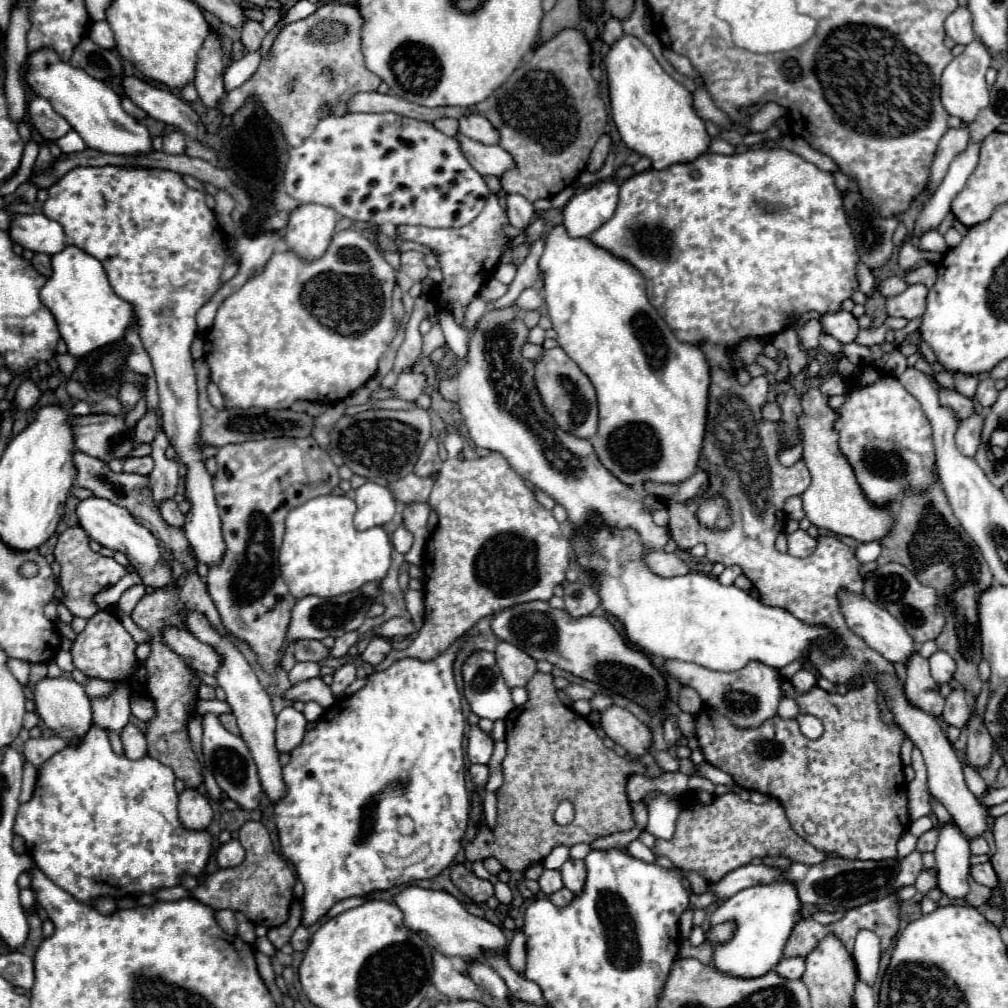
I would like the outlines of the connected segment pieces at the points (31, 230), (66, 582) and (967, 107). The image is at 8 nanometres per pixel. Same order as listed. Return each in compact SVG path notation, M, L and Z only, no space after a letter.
M12 214L8 236L12 242L44 254L56 254L66 246L64 230L58 222L46 218L44 214Z
M72 526L58 536L58 542L54 548L54 558L60 562L60 568L62 568L60 584L64 590L64 606L68 606L68 610L74 616L82 616L86 620L98 612L98 606L94 604L92 596L96 592L102 592L104 586L114 586L126 574L126 568L120 566L114 558L104 558L102 554L90 550L88 536L80 526Z
M976 40L970 42L962 54L954 56L954 60L944 68L940 78L940 102L950 116L956 116L966 122L974 122L978 112L990 104L988 86L984 80L988 68L990 68L990 54Z

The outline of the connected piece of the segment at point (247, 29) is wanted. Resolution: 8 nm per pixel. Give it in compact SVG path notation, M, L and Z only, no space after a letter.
M248 20L242 26L242 42L244 42L244 46L246 46L248 52L258 52L260 46L262 46L264 36L266 36L266 32L264 32L262 24L256 22L256 20Z

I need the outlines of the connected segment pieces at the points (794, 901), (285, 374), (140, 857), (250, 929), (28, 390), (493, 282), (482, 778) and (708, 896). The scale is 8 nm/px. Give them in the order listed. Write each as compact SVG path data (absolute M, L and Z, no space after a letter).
M790 882L752 886L724 900L722 906L718 906L712 912L710 924L716 926L722 922L734 922L736 930L732 940L714 946L712 954L714 968L718 972L732 974L736 978L758 978L774 970L776 964L784 958L784 944L798 920L800 906L802 904L798 900L796 888Z
M352 228L336 232L332 236L332 242L330 242L328 250L324 252L324 256L320 256L320 258L316 258L312 262L302 260L292 250L274 252L272 258L266 262L264 270L260 274L254 274L238 292L230 294L222 302L222 306L216 312L214 324L212 324L210 332L208 332L208 338L204 342L204 360L210 366L210 378L212 378L212 382L220 388L220 392L224 396L226 408L278 410L278 408L290 408L296 400L336 404L336 402L342 402L344 398L348 398L354 390L358 390L360 386L364 386L374 376L380 358L384 356L388 344L396 336L396 320L394 320L394 314L392 314L392 288L394 288L394 282L396 282L396 272L382 258L380 250L372 242L368 242L368 238L362 232L352 230Z
M92 724L88 734L78 744L68 744L64 750L52 754L52 758L48 758L48 762L38 766L34 794L28 802L20 804L18 814L16 814L16 822L14 822L14 834L24 838L28 854L36 862L36 866L40 866L40 870L54 884L64 888L70 896L74 896L82 904L92 904L92 900L102 898L102 896L104 898L122 898L124 894L130 894L130 896L154 894L158 888L178 886L184 876L200 876L204 872L204 868L210 860L210 852L212 852L212 836L208 830L188 830L180 824L180 820L178 820L178 794L176 794L174 784L172 784L174 780L176 780L176 776L172 774L172 770L168 766L164 766L162 762L158 762L156 758L144 756L140 760L130 760L124 754L116 754L110 746L106 730L100 730L100 726Z
M236 912L236 920L238 920L238 936L240 938L256 938L256 934L254 934L254 924L252 922L248 922L248 918L244 918L244 914L240 914L240 912Z
M22 380L22 384L16 390L16 398L14 404L18 406L18 410L28 410L32 408L40 398L40 390L32 380Z
M490 278L490 280L484 284L484 288L480 290L480 298L484 298L484 300L498 300L498 298L504 296L506 292L508 292L508 286L506 286L506 284L498 282L496 278Z
M470 766L470 774L476 786L484 786L488 780L488 768L486 766Z
M708 890L708 892L704 892L704 894L690 894L690 906L696 910L696 908L708 908L708 906L712 906L714 902L718 902L718 898L716 898L716 894L712 892L712 890Z

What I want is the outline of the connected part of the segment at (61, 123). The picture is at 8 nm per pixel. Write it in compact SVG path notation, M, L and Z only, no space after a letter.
M36 96L30 104L28 104L28 114L30 114L30 122L34 124L34 128L46 138L46 140L58 140L64 134L68 134L72 130L72 126L54 112L52 104L46 98Z

